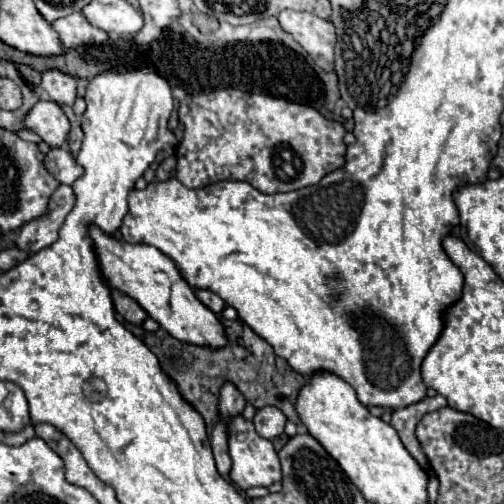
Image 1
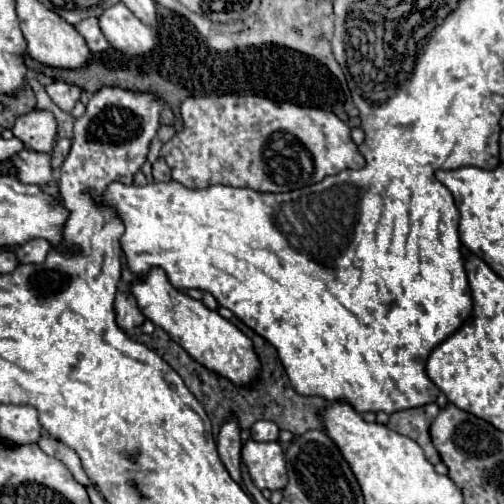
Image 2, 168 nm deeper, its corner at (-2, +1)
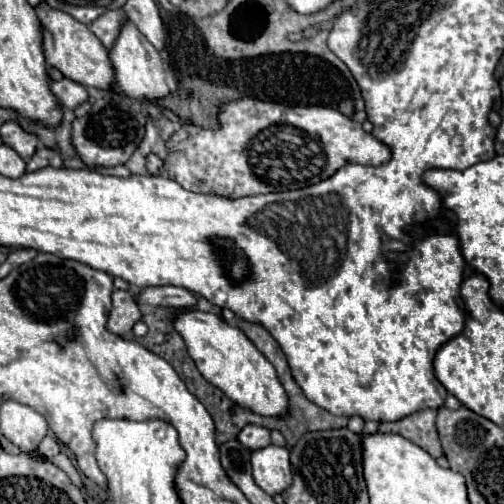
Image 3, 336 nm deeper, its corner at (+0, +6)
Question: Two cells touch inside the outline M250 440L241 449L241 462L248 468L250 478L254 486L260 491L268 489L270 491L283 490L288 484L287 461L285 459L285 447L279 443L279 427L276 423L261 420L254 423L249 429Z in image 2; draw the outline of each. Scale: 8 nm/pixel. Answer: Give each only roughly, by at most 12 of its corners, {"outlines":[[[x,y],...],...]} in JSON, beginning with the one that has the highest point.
{"outlines":[[[261,420],[249,429],[250,440],[279,442],[276,423]],[[248,440],[241,462],[260,491],[288,484],[285,447]]]}

